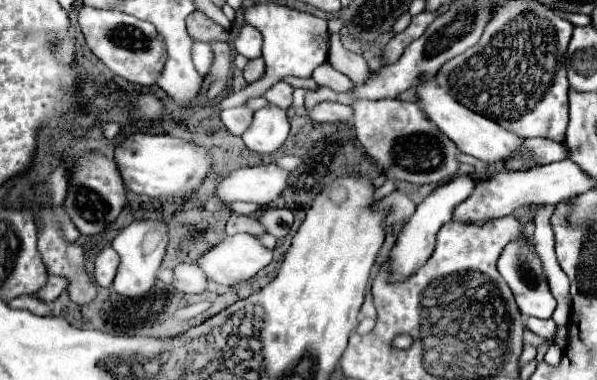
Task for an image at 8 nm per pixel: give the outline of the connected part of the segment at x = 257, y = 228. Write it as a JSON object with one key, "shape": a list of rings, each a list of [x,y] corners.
{"shape":[[[232,212],[228,222],[226,222],[226,234],[228,236],[234,236],[238,232],[244,232],[248,230],[250,234],[254,236],[264,236],[266,234],[266,228],[262,226],[262,222],[258,222],[258,216],[252,216],[252,214],[238,214],[238,212]]]}

